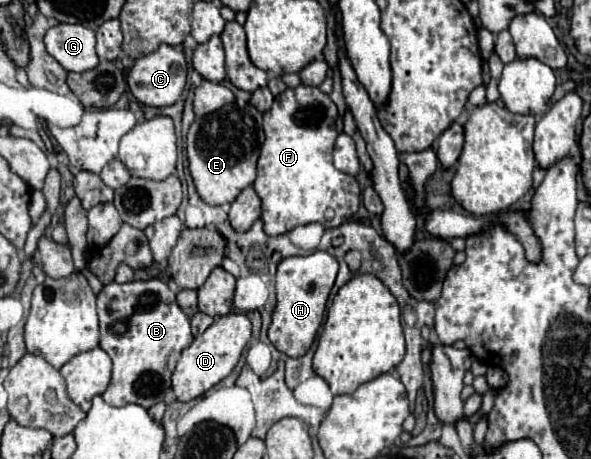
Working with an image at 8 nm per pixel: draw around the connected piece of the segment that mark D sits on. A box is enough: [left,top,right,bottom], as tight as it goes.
[172,313,252,401]

